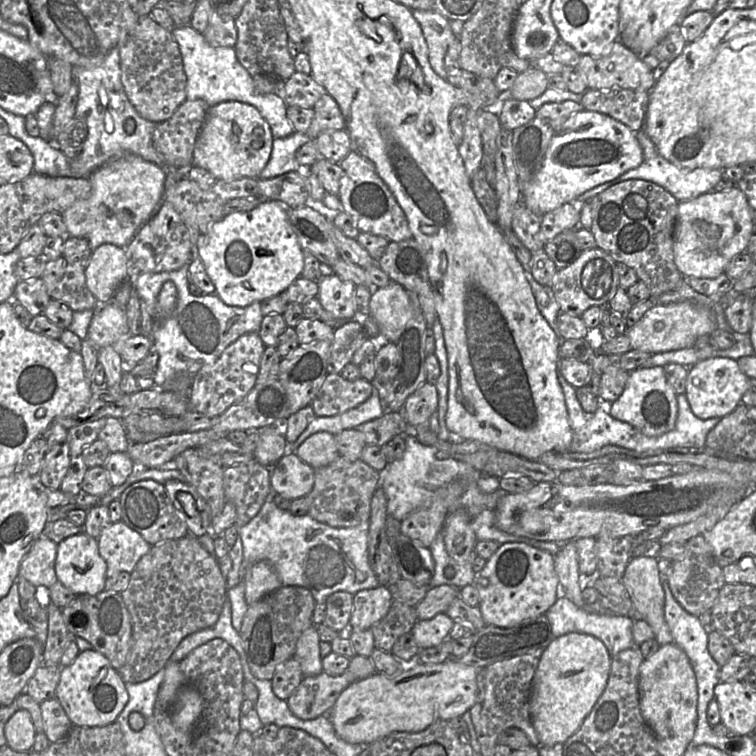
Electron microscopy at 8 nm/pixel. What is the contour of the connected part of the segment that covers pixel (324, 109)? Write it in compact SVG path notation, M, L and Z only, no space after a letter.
M329 94L323 95L313 110L314 118L305 133L312 140L325 131L345 129L346 123L339 105Z

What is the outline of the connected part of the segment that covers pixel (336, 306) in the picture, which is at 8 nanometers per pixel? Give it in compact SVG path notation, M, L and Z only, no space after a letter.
M332 273L324 275L318 281L318 288L317 299L335 320L355 317L356 285L353 282L343 280L336 273Z

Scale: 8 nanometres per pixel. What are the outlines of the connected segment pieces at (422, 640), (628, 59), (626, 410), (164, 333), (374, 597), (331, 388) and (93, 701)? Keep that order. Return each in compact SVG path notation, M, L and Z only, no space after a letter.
M439 613L430 620L418 620L410 634L420 650L441 644L454 626L454 621L445 613Z
M615 41L601 56L584 54L577 65L587 88L650 91L655 78L640 54Z
M662 366L640 367L629 373L622 394L611 403L608 413L613 418L630 424L645 436L659 436L675 427L678 412L676 397Z
M186 263L175 271L136 276L137 293L151 317L162 285L166 281L171 281L177 289L177 304L172 314L163 323L153 324L152 345L158 352L158 364L152 377L135 377L141 389L163 389L163 385L179 373L195 375L203 366L213 363L237 338L246 333L259 331L263 319L260 302L237 307L226 305L216 294L195 296L189 289L192 281L188 267L189 263Z
M381 585L353 595L353 610L347 633L370 629L387 615L392 602L392 589Z
M328 373L310 406L315 416L333 416L365 402L372 392L373 386L366 379L347 380Z
M88 649L80 652L70 665L61 668L55 699L73 726L97 727L114 723L127 704L129 695L126 683L110 661L103 654Z

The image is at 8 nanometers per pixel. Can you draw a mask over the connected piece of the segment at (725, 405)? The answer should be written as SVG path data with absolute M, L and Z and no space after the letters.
M712 357L701 360L688 368L685 395L695 416L700 419L722 418L739 404L748 388L749 378L741 371L737 360Z

